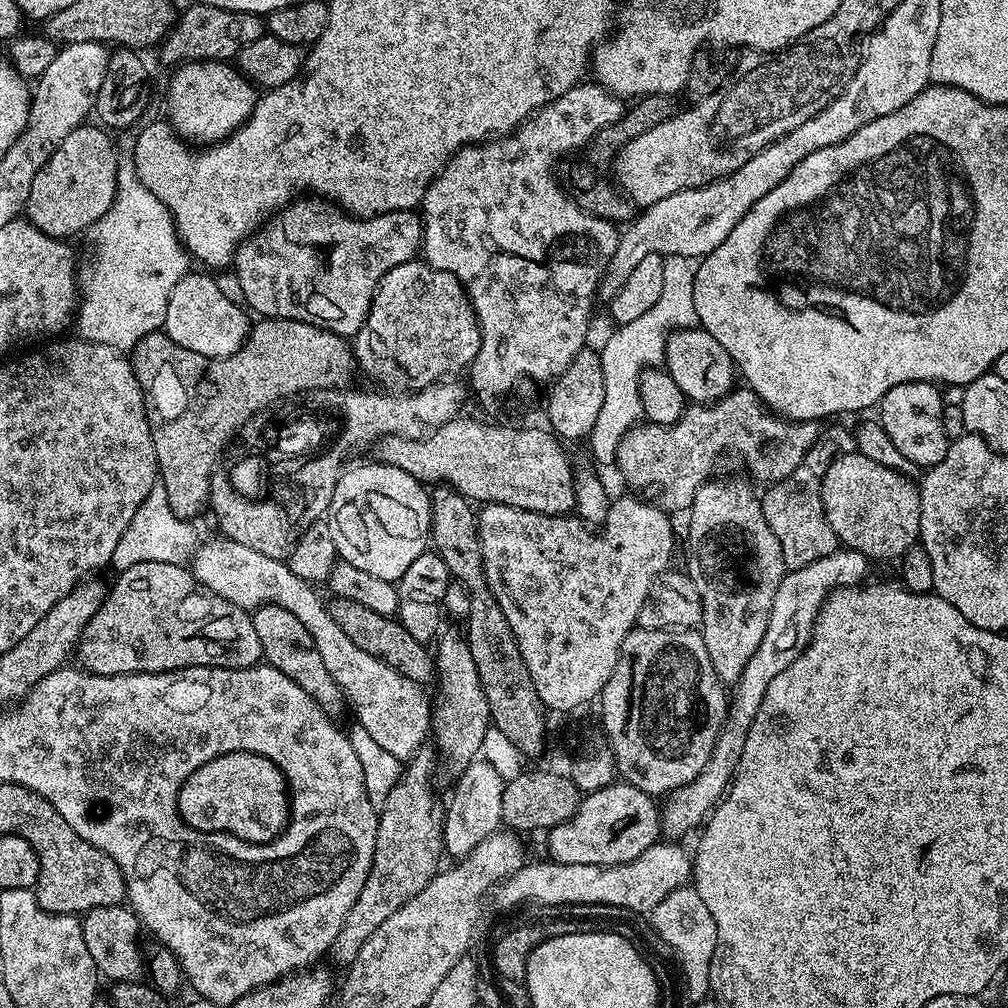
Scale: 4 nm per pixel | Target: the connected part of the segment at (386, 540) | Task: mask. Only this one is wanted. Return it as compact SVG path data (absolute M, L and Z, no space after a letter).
M360 464L341 471L334 486L332 505L328 508L326 519L332 527L337 557L360 570L366 570L377 578L398 581L410 562L418 558L429 547L430 525L432 523L432 502L430 492L421 481L413 478L406 470L398 470L393 464Z

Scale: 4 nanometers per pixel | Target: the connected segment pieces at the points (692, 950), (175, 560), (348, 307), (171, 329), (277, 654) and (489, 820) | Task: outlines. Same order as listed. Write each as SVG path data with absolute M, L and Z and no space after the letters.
M685 886L674 890L650 913L652 928L676 951L680 968L684 971L684 988L688 991L689 1001L706 1000L710 996L710 962L714 958L716 927L706 902L698 898L695 887Z
M157 483L151 488L138 511L131 519L130 525L123 532L122 538L114 548L111 567L121 572L137 565L138 562L162 561L171 564L185 565L189 563L200 545L192 526L176 516L170 509L169 495L163 484Z
M297 198L240 245L236 251L234 273L242 284L244 304L253 313L256 311L257 317L301 320L316 328L325 328L335 336L352 338L363 329L380 279L394 270L394 266L417 259L423 242L424 221L415 211L357 218L337 210L327 199Z
M190 270L170 290L170 302L166 306L166 318L162 329L178 346L194 350L194 354L229 356L244 345L250 327L249 313L239 304L226 298L207 271Z
M273 604L255 609L251 617L254 630L258 630L258 642L262 642L263 659L273 668L282 670L286 678L298 682L298 686L302 686L302 690L306 690L306 694L310 694L329 716L339 717L339 712L346 708L344 692L338 682L330 678L330 670L326 670L326 665L323 664L322 654L318 654L318 646L314 646L310 630L306 630L306 626L302 626L302 622L298 622L298 618L290 614L290 610L282 610L282 606Z
M477 758L466 766L463 774L455 777L456 789L446 800L444 809L444 850L452 858L463 858L474 850L480 842L490 838L490 834L502 828L502 794L506 781L482 758Z

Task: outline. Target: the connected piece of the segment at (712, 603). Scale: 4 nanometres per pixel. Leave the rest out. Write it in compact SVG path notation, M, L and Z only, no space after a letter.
M741 476L707 480L698 494L694 494L694 502L686 516L688 544L692 547L690 575L702 598L702 631L706 652L710 654L710 662L714 662L718 678L725 686L737 684L742 678L746 662L754 658L754 650L758 650L762 634L766 634L766 622L774 606L774 594L778 594L778 586L786 571L782 546L774 530L770 530L770 522L766 522L761 497L752 489L753 481Z

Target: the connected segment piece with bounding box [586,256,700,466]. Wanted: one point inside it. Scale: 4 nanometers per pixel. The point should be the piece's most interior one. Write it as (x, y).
(639, 345)

